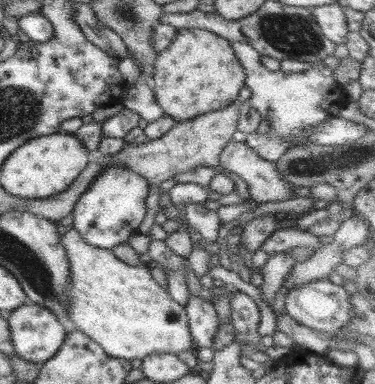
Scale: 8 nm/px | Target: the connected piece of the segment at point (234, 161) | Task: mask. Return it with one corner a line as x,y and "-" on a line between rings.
231,140
221,152
221,166
224,169
237,173
241,179
248,184
251,193
251,199
265,203
269,201
283,201
289,198
295,198
292,195
292,187
287,183
276,170
276,163
269,162
257,156
254,149
251,149
245,142
235,142

